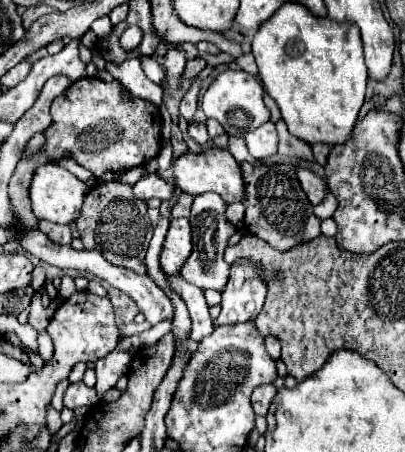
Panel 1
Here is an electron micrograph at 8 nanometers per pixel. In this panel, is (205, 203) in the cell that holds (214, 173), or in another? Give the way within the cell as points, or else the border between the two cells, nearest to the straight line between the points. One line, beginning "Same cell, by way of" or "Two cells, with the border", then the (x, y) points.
Two cells, with the border (195, 197), (200, 194), (216, 192), (216, 194), (219, 194), (230, 205), (230, 207)

